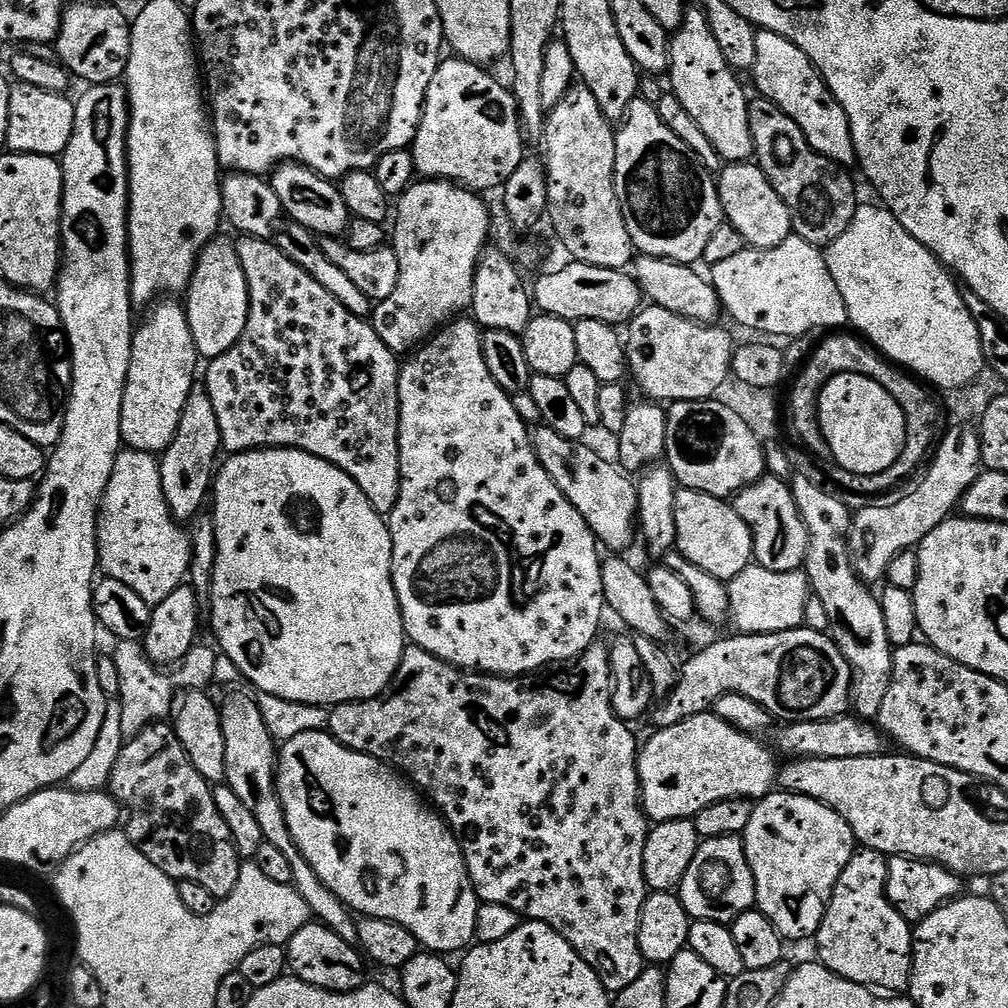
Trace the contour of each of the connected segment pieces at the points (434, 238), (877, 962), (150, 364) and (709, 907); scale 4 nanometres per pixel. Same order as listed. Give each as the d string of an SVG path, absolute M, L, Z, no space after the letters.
M421 179L404 191L394 208L396 233L391 233L390 244L398 258L400 277L397 289L373 307L370 323L372 329L386 342L391 352L408 354L423 345L441 326L457 314L464 314L472 307L476 265L486 251L488 227L492 220L488 208L477 193L450 180Z
M864 848L853 852L850 862L842 870L838 882L832 887L832 897L828 899L828 909L822 918L820 928L814 937L820 951L819 963L825 964L831 972L850 982L867 984L873 990L883 990L888 994L905 991L912 977L912 934L909 921L904 920L894 910L888 900L888 860L883 852Z
M168 302L157 303L151 309L153 312L145 318L144 325L141 328L139 325L135 329L132 337L130 370L126 378L126 390L122 394L120 439L123 447L153 454L163 454L174 438L174 430L178 430L178 418L182 418L182 410L186 406L186 398L194 387L192 375L196 372L196 360L198 361L198 353L194 346L194 338L190 334L188 313L185 305L183 303L164 303Z
M739 835L701 839L694 862L690 862L690 870L686 870L682 878L678 895L693 920L713 920L731 925L741 912L749 911L756 902L756 887L743 839Z

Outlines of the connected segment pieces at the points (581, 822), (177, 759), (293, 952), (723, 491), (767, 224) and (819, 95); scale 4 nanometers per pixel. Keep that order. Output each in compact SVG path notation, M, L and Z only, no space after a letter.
M597 642L589 646L585 652L567 669L574 676L574 686L566 686L562 688L562 692L552 690L536 690L536 688L524 688L524 686L538 686L536 682L522 682L519 678L509 678L507 676L494 676L485 674L482 682L472 680L472 671L470 670L470 678L466 680L466 670L463 668L455 668L452 664L447 664L445 660L439 660L434 654L430 654L426 650L415 646L405 647L402 654L402 662L400 668L396 671L396 676L392 679L390 688L392 693L383 696L375 696L372 700L358 700L355 704L337 704L328 713L327 731L331 732L334 739L342 746L352 749L353 752L364 752L367 756L373 756L379 760L387 762L389 765L395 766L421 793L426 794L427 799L431 801L437 812L444 818L444 823L451 828L452 833L456 835L456 841L460 844L460 848L464 852L464 861L468 867L468 876L472 880L472 885L476 891L477 900L486 904L501 904L510 910L520 913L521 917L528 920L541 920L544 924L549 924L559 936L565 936L570 942L570 946L575 952L580 953L582 959L593 968L600 976L600 981L604 983L604 989L610 994L615 994L623 990L626 986L630 986L630 982L634 982L634 978L638 978L638 974L642 974L646 967L644 955L640 953L638 946L638 926L640 925L640 911L644 905L644 897L646 895L646 885L644 882L644 851L646 850L646 838L650 831L650 821L648 815L644 812L644 806L640 802L640 775L638 774L638 740L636 744L636 736L631 732L629 725L617 716L612 708L612 685L614 683L614 673L612 663L608 657L609 645L603 642Z
M157 722L148 725L148 727L142 729L142 731L135 733L125 743L123 750L118 754L118 762L114 762L114 770L112 771L112 779L110 781L110 794L116 799L117 804L121 809L133 812L134 815L129 818L128 825L126 825L126 831L129 836L135 839L136 845L142 850L142 854L146 854L146 858L156 860L159 857L160 848L156 845L156 836L164 835L168 836L168 840L172 844L184 844L180 848L180 852L184 857L180 860L180 874L178 874L180 880L189 880L191 884L197 884L202 886L202 890L210 890L210 894L217 898L223 898L229 896L234 890L234 886L238 882L238 874L240 873L240 865L242 863L239 854L236 853L236 847L232 841L232 835L230 834L230 826L226 826L226 822L222 822L222 814L218 814L218 806L214 802L212 797L213 785L202 778L202 774L198 774L198 770L194 770L194 762L190 762L190 758L186 754L186 750L182 746L182 742L178 742L176 737L176 729L171 723Z
M309 922L294 932L286 945L288 968L295 979L327 992L353 992L364 987L365 957L356 944L346 942L325 924Z
M715 398L674 400L666 411L664 460L680 488L728 500L765 475L765 445L730 406L722 406Z
M732 162L719 173L718 187L720 190L720 204L724 207L724 220L738 230L738 234L744 239L745 245L754 248L777 248L786 238L793 235L792 211L778 198L774 186L766 178L759 164L755 162Z
M763 30L757 31L757 58L750 69L750 76L756 83L756 88L763 99L774 102L774 106L786 113L794 122L798 122L798 130L810 142L812 149L826 158L830 158L835 164L841 166L855 165L857 163L854 150L854 138L850 130L850 122L846 110L829 92L826 82L820 77L820 71L782 34L774 34Z

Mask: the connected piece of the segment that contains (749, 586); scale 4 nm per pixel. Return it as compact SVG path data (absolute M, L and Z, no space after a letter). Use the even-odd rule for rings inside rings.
M750 566L742 570L742 574L727 581L727 585L728 611L731 623L736 623L737 633L757 636L763 632L785 632L803 625L810 597L810 585L803 571L775 572Z

